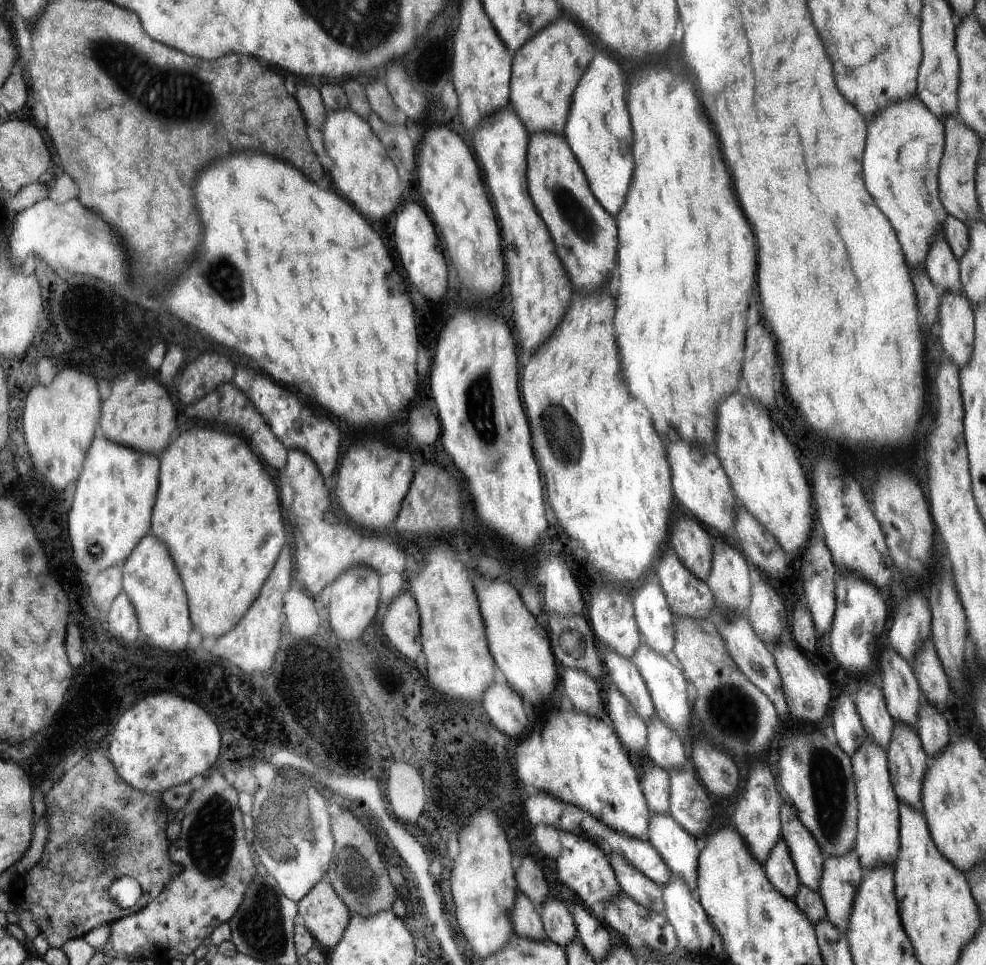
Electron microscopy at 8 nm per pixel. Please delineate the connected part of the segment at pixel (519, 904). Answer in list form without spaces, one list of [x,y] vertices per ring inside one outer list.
[[[517,892],[511,921],[518,937],[530,941],[543,941],[547,938],[539,911],[525,894]]]

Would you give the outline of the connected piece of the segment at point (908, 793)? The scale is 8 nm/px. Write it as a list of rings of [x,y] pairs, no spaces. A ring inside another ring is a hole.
[[[896,722],[886,756],[897,800],[921,812],[922,780],[930,758],[923,750],[917,728]]]

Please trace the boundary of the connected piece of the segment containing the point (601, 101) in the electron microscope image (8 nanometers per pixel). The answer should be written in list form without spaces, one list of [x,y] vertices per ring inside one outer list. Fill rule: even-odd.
[[[598,50],[586,70],[586,74],[579,80],[580,86],[575,88],[573,101],[563,135],[566,134],[566,142],[570,150],[574,152],[576,160],[584,171],[590,190],[594,192],[596,200],[604,206],[604,210],[612,216],[620,212],[620,202],[626,202],[626,192],[632,182],[632,172],[634,172],[634,162],[632,162],[632,128],[630,128],[630,116],[626,108],[626,84],[624,84],[624,74],[620,66],[608,56],[608,52]]]

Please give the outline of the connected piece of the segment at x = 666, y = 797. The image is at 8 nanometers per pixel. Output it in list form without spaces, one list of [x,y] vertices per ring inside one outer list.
[[[651,764],[650,770],[639,781],[647,807],[652,815],[669,814],[670,808],[670,781],[666,770]]]

